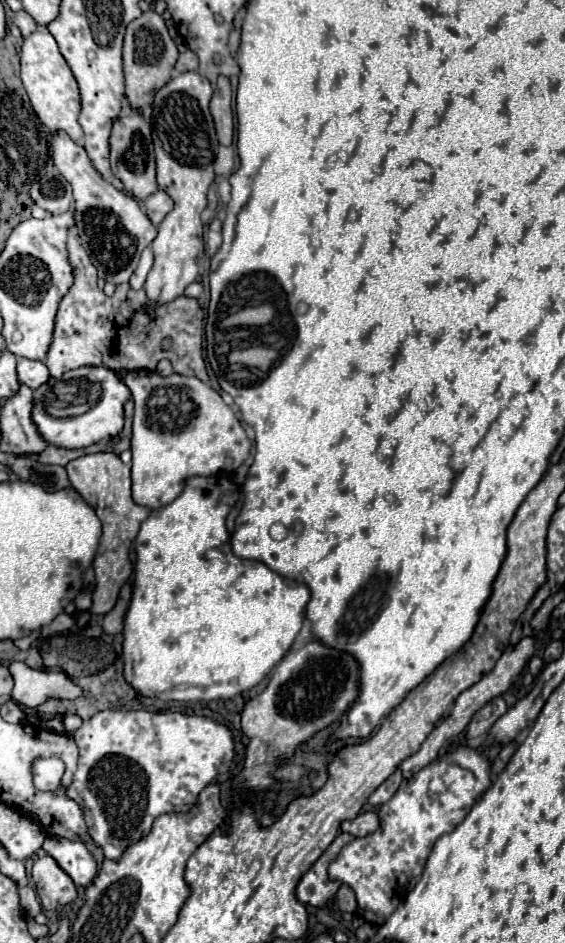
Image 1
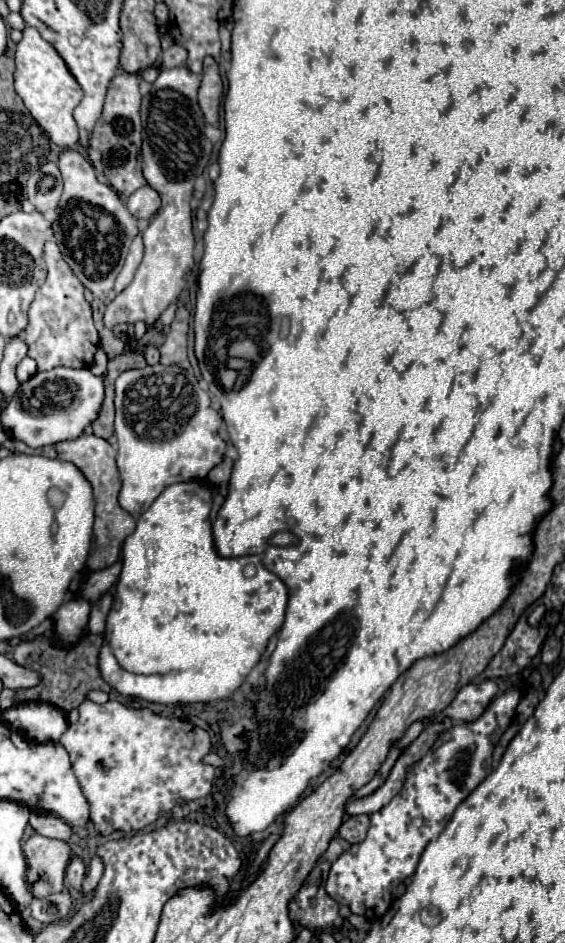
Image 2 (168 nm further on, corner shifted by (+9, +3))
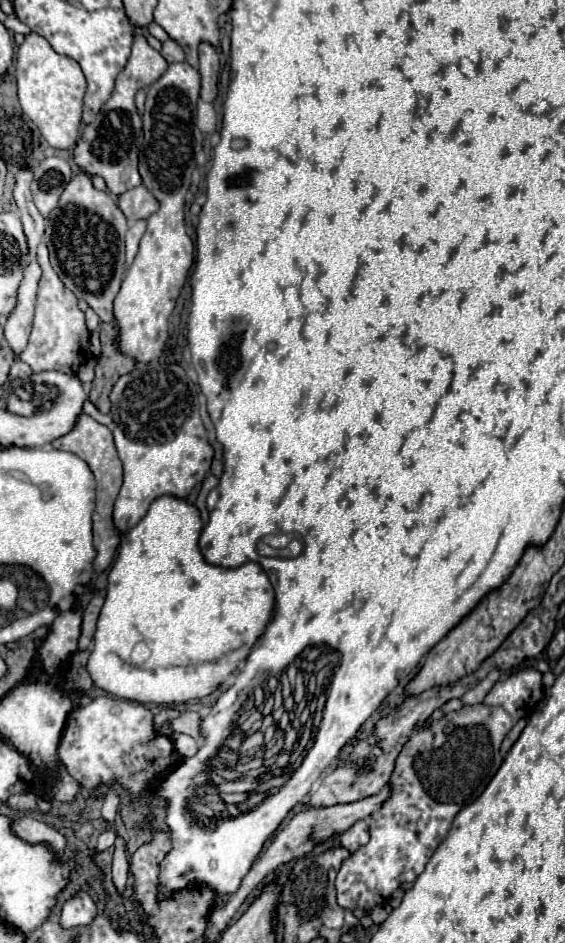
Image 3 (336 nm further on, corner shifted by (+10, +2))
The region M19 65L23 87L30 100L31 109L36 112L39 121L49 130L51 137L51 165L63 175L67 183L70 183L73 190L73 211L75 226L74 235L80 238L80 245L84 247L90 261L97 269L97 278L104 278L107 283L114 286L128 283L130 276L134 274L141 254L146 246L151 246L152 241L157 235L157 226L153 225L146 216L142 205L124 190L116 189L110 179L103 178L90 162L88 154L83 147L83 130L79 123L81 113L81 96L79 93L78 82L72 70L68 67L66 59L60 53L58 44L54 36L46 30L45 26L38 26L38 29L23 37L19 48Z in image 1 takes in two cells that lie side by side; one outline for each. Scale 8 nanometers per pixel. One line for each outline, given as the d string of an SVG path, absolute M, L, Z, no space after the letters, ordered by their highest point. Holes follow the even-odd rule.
M38 26L32 35L22 38L19 48L19 65L23 87L30 100L31 109L36 112L39 121L49 130L50 135L62 131L75 143L81 144L83 130L79 123L81 96L78 82L68 67L66 59L60 53L54 36L46 30L45 26Z
M62 131L51 137L51 165L63 175L73 190L73 233L80 238L80 245L96 267L97 278L104 278L114 286L128 283L143 250L151 246L156 238L157 226L150 222L137 200L124 190L113 187L110 179L103 178L90 162L83 144L75 143Z

